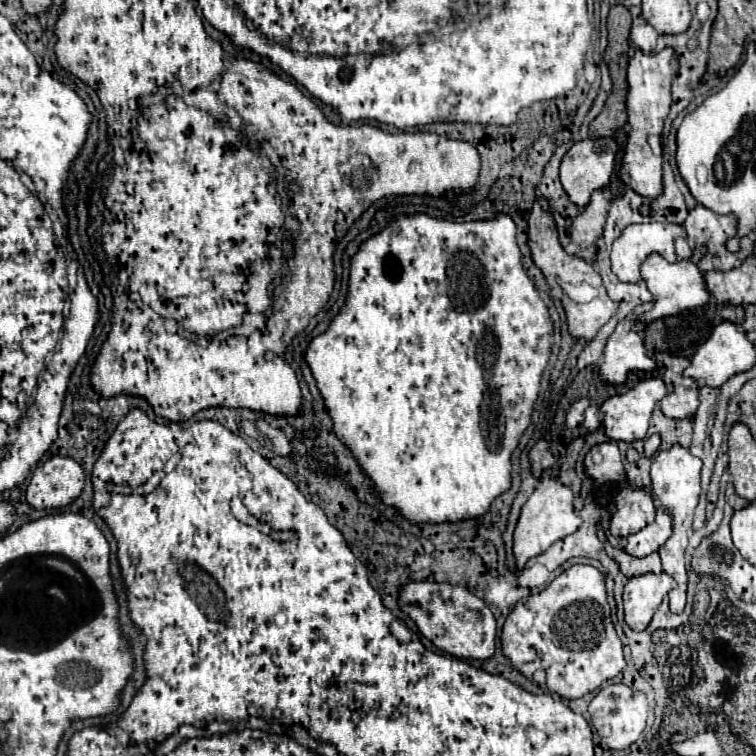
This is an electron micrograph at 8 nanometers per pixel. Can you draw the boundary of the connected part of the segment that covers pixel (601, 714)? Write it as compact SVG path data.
M610 684L604 686L590 702L588 712L592 716L592 726L598 730L604 744L612 750L624 750L634 744L646 726L646 714L648 714L648 700L646 694L640 690L632 690L624 684Z

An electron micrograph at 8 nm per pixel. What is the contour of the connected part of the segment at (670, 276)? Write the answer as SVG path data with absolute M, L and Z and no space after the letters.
M652 254L642 264L642 278L646 280L646 286L654 296L652 310L644 314L646 322L654 322L664 316L674 316L684 310L690 310L690 308L700 308L700 306L708 304L708 300L710 300L710 290L706 288L704 274L698 270L694 260L678 260L678 262L670 264L660 254Z

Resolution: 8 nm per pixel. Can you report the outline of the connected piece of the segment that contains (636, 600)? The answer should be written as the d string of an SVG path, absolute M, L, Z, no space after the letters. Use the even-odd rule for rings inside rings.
M642 574L624 586L624 614L632 630L646 630L664 596L676 586L668 574Z

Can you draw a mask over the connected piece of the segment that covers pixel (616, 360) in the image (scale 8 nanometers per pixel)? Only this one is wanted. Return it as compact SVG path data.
M636 314L626 316L608 338L600 376L604 382L622 384L632 370L656 370L656 362L646 354L644 338L634 330Z

